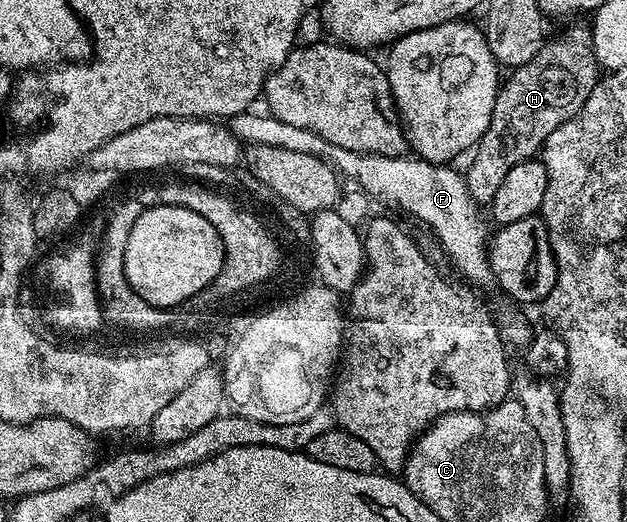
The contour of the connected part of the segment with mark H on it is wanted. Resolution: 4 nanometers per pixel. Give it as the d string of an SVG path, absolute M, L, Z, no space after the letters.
M570 27L555 43L542 45L534 59L513 68L498 88L492 121L484 137L473 148L474 160L464 171L468 193L479 205L489 205L504 177L515 165L535 158L547 137L568 121L588 101L600 78L591 41L592 29Z

